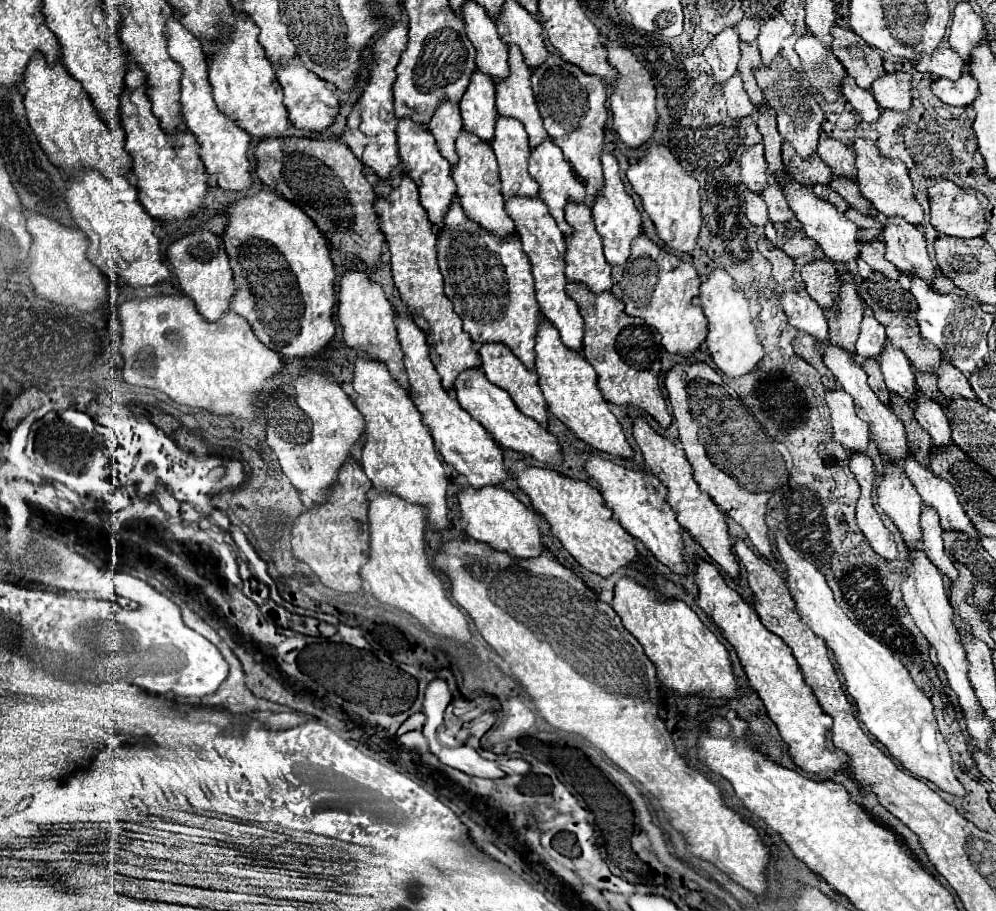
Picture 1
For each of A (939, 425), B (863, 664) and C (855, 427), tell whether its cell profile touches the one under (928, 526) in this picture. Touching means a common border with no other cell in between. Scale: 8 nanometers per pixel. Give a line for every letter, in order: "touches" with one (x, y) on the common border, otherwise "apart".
A: apart
B: apart
C: apart

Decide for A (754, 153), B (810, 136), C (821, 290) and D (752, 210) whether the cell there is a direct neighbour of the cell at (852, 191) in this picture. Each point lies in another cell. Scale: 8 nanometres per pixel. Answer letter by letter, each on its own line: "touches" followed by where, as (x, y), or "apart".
A: apart
B: apart
C: apart
D: apart

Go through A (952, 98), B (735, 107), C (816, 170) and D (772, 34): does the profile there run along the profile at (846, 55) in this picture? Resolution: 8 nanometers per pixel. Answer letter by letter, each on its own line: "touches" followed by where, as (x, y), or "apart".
A: apart
B: apart
C: apart
D: apart

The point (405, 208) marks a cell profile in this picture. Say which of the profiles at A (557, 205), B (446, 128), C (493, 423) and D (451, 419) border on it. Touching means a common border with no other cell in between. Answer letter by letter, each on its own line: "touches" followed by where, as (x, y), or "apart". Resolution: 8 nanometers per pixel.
A: apart
B: apart
C: touches (461, 371)
D: touches (428, 350)

